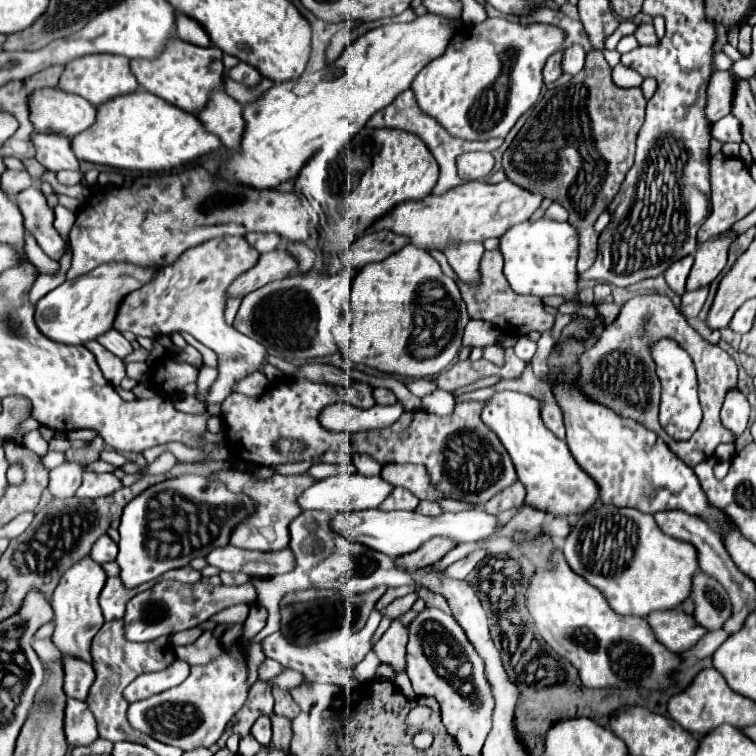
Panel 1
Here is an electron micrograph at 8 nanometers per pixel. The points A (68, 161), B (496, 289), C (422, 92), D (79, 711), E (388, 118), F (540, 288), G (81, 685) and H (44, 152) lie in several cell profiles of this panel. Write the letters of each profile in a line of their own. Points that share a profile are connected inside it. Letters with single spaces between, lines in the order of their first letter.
A H
B
C
D
E
F
G

